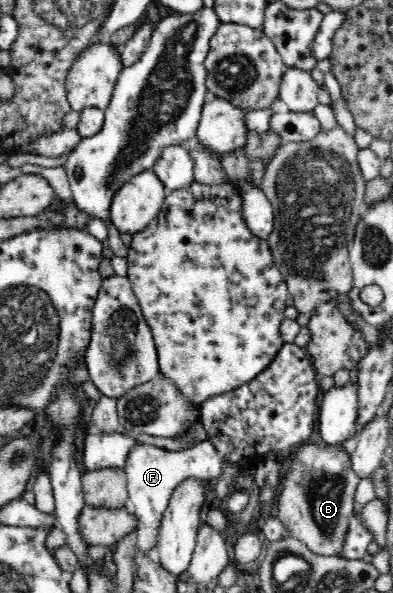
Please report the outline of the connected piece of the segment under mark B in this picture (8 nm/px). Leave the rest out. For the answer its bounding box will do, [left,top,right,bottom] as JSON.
[279,443,361,557]

